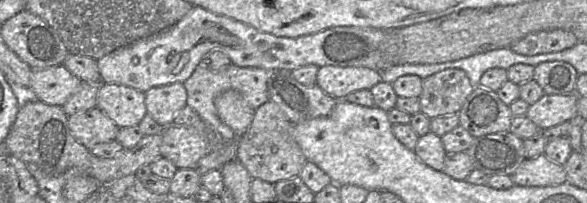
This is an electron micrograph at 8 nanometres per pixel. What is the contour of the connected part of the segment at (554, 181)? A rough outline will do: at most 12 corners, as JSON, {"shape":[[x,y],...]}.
{"shape":[[545,154],[525,159],[514,185],[550,187],[566,182],[563,165]]}

